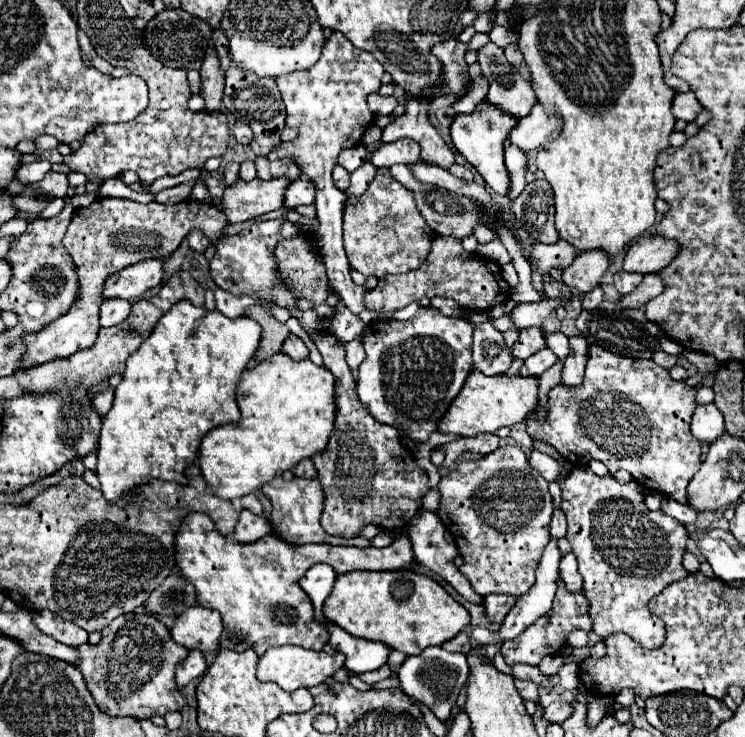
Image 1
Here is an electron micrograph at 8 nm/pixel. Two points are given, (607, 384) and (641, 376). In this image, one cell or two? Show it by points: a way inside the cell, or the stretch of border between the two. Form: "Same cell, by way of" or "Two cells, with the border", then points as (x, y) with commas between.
Same cell, by way of (634, 385)

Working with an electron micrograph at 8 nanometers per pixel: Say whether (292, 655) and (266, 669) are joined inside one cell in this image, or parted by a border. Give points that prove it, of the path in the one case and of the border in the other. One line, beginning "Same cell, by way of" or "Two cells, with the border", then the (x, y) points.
Same cell, by way of (276, 663)

